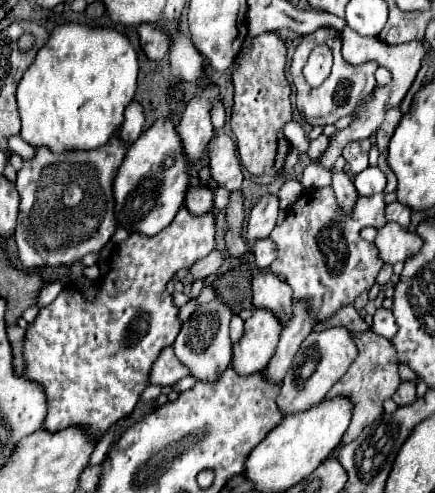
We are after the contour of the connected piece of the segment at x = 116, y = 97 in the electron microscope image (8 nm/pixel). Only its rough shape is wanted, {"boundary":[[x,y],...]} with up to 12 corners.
{"boundary":[[58,25],[18,85],[20,137],[106,145],[136,93],[114,29]]}

